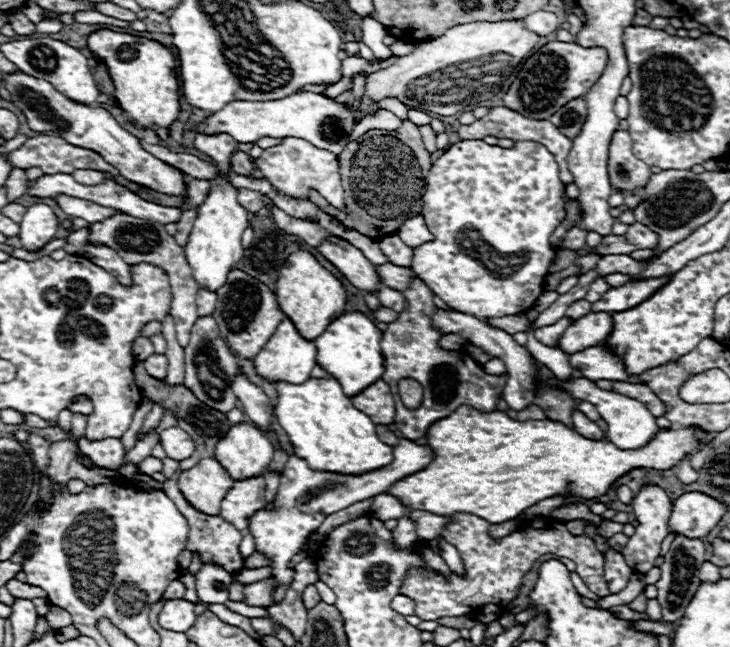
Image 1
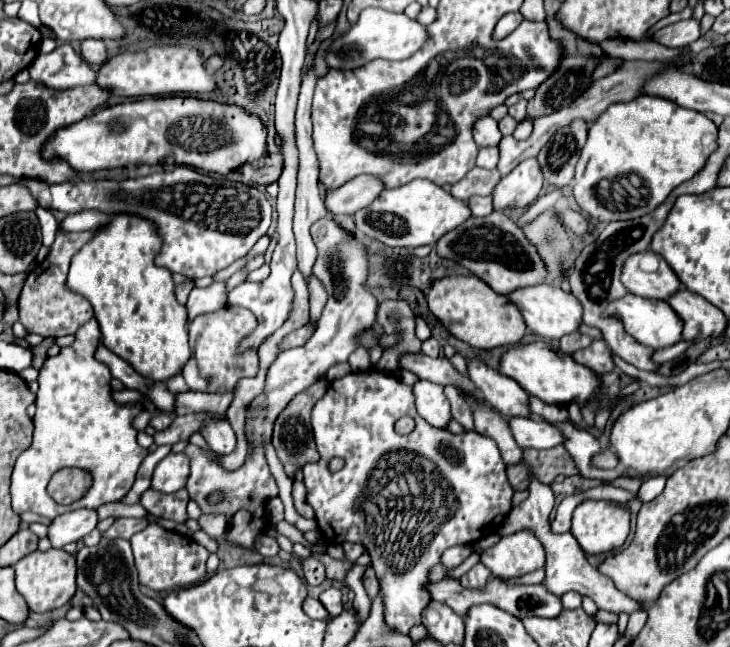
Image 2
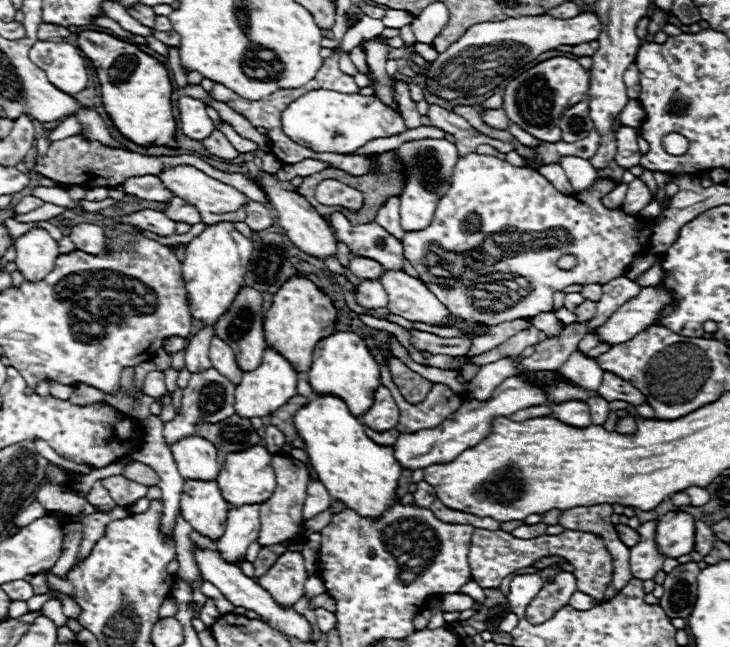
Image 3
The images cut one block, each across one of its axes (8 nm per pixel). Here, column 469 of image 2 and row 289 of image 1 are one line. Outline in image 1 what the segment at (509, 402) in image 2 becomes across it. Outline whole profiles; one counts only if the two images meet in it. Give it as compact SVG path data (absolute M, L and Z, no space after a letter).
M334 236L334 238L326 238L326 242L316 246L316 250L330 264L334 264L344 274L344 278L356 288L368 292L376 292L380 288L376 266L350 242Z

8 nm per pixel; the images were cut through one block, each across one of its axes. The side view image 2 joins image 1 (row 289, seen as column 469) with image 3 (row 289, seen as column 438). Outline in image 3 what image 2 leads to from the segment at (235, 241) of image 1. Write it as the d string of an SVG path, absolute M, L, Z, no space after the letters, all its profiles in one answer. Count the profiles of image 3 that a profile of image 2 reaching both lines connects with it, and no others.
M218 222L218 224L210 224L202 230L202 234L198 234L192 242L188 242L186 248L186 258L182 262L182 276L184 276L184 286L186 292L192 300L190 312L196 320L206 322L206 324L216 324L216 320L228 310L228 306L232 304L234 296L238 294L240 286L244 286L244 276L246 276L246 268L250 262L250 254L252 254L252 240L242 236L236 228L234 222Z

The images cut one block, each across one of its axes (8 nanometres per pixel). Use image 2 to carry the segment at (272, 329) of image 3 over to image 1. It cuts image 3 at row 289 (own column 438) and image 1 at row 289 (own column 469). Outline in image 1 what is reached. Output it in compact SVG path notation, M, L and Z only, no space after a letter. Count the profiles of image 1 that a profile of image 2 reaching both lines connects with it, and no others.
M298 250L288 256L286 266L282 266L278 284L276 284L276 298L282 314L294 320L298 332L304 338L318 338L330 322L334 322L346 304L346 292L340 280L336 280L326 268L318 264L318 260L304 250Z

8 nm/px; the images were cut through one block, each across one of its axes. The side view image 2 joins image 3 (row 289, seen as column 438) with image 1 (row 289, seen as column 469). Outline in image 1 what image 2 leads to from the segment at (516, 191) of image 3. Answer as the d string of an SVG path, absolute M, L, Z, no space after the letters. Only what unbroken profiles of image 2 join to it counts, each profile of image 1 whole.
M460 140L456 144L452 144L434 164L432 170L426 178L426 190L422 196L422 214L426 218L426 226L430 230L430 234L434 236L430 242L424 242L422 246L414 248L414 262L412 262L412 270L418 278L422 278L426 282L426 286L430 286L430 290L440 296L452 310L462 310L466 314L474 314L478 318L502 318L502 316L512 316L512 314L520 314L524 310L530 310L534 306L534 302L540 298L540 294L544 292L544 278L548 274L548 268L552 264L552 260L556 258L556 248L550 246L550 236L554 234L554 230L560 226L560 222L566 218L566 212L562 208L562 182L558 178L558 164L554 160L554 156L536 142L516 142L514 148L500 148L500 146L490 146L484 140Z

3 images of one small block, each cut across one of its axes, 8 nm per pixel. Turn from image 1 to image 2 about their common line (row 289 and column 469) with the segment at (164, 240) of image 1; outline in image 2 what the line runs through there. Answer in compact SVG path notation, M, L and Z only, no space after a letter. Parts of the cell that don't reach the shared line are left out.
M476 166L460 182L452 186L450 194L460 200L468 200L470 196L490 196L496 182L500 182L498 170L486 170Z

